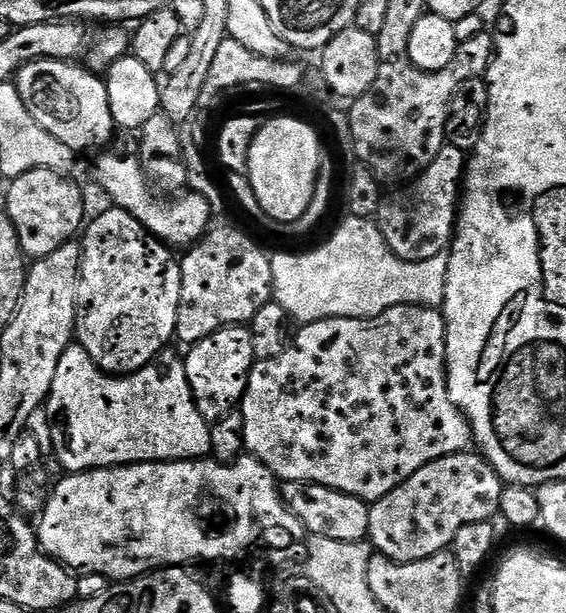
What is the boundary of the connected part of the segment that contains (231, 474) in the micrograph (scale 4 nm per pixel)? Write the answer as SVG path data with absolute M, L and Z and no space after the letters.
M238 456L231 462L219 462L212 457L194 458L184 462L158 462L156 460L141 460L138 466L124 466L118 464L108 468L98 468L96 470L83 470L80 472L69 472L64 476L61 483L54 485L49 492L49 499L44 510L39 515L36 523L37 541L41 544L41 549L56 562L70 571L77 572L84 568L86 571L101 574L110 580L128 580L139 578L142 574L150 573L158 568L181 568L185 562L193 562L196 558L221 558L220 560L232 560L238 552L247 552L258 545L257 542L268 530L282 530L285 534L302 533L301 522L290 512L285 502L281 498L278 479L273 477L273 473L252 456Z

